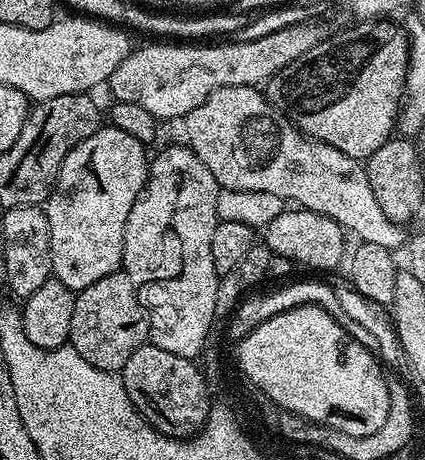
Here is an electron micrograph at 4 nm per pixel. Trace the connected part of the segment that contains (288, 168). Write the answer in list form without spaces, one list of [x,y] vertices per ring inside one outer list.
[[[252,85],[220,87],[186,116],[184,125],[185,140],[190,150],[200,158],[204,167],[208,167],[208,171],[212,171],[222,189],[268,191],[268,195],[280,195],[283,202],[331,217],[347,234],[355,233],[359,242],[376,243],[391,251],[401,250],[405,246],[408,233],[402,230],[405,228],[399,222],[388,219],[384,211],[380,211],[380,203],[376,203],[376,195],[372,195],[372,187],[368,183],[365,164],[359,158],[349,157],[336,147],[301,133],[261,88]]]

